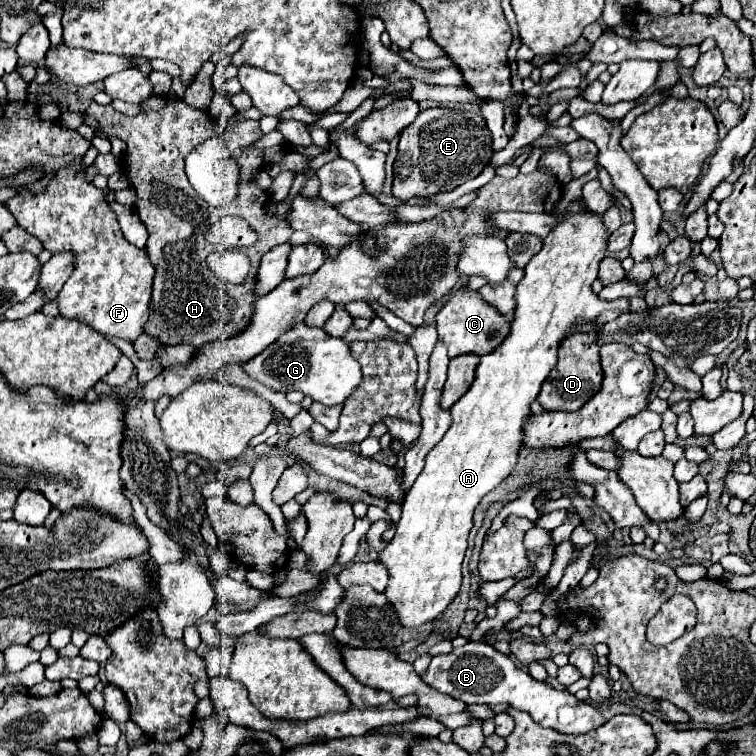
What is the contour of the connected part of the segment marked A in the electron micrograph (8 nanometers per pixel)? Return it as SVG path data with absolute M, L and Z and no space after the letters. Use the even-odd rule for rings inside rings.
M588 207L578 213L568 213L556 223L556 227L544 239L542 251L534 255L526 265L526 275L516 287L516 317L512 321L512 331L508 339L496 351L480 359L472 387L452 405L450 429L440 439L440 443L436 443L426 455L426 465L402 503L402 519L396 525L394 539L382 551L378 551L378 561L384 563L390 573L390 581L384 593L388 595L388 601L392 603L394 611L400 615L400 623L404 627L420 627L424 623L430 623L456 597L462 585L460 567L468 549L468 533L472 529L474 509L478 507L480 499L488 491L492 491L502 479L506 479L512 467L516 465L518 451L522 449L520 435L524 419L528 419L530 403L536 401L544 379L556 367L556 353L566 331L574 325L588 323L600 311L628 311L627 297L600 301L598 295L592 293L592 281L598 277L598 265L606 257L608 237L610 233L604 227L602 215L590 211Z

